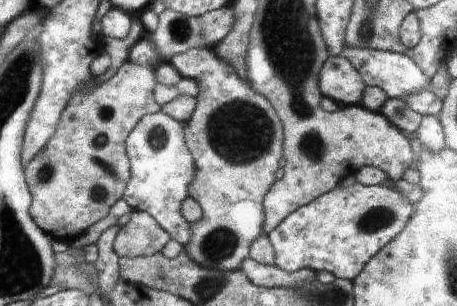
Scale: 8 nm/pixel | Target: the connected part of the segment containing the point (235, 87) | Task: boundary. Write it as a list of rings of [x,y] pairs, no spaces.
[[[187,49],[184,53],[173,55],[168,62],[181,68],[182,76],[193,78],[200,88],[195,97],[197,104],[192,118],[184,126],[186,145],[197,166],[193,184],[189,186],[189,195],[199,203],[203,212],[199,222],[191,223],[192,240],[185,247],[185,252],[201,267],[220,271],[237,270],[250,256],[252,243],[265,236],[264,201],[275,182],[279,160],[284,157],[281,119],[268,98],[244,81],[229,63],[217,58],[213,49]]]

